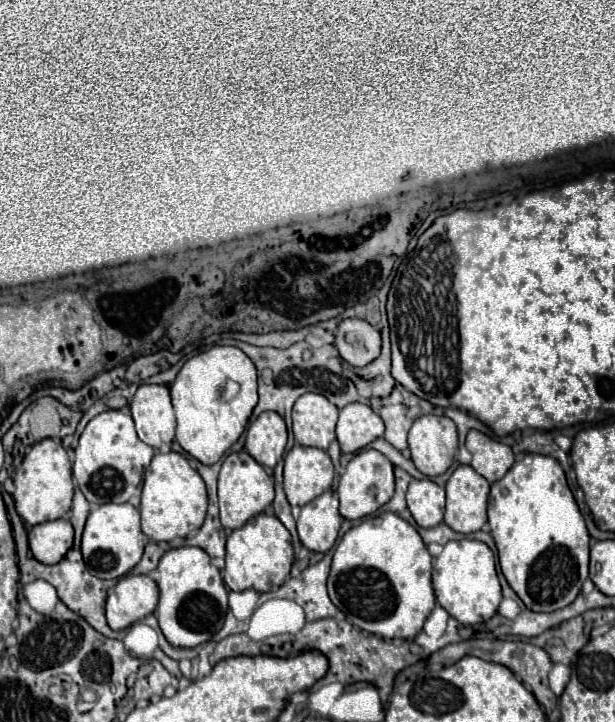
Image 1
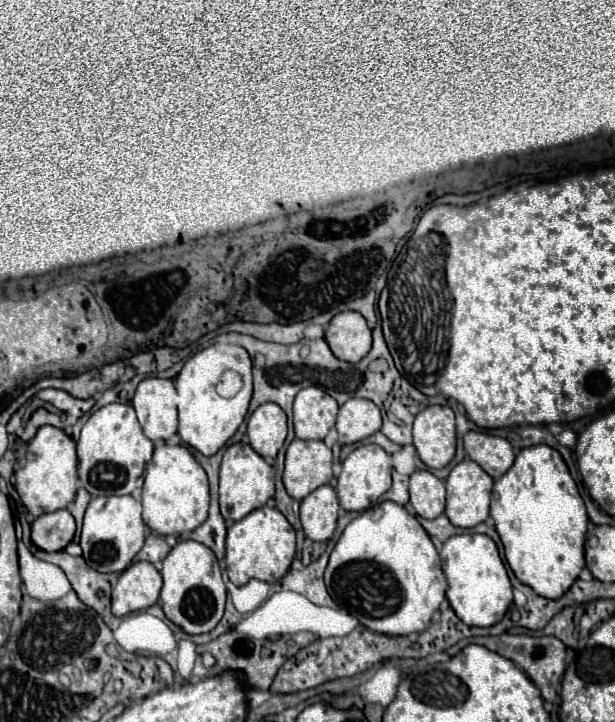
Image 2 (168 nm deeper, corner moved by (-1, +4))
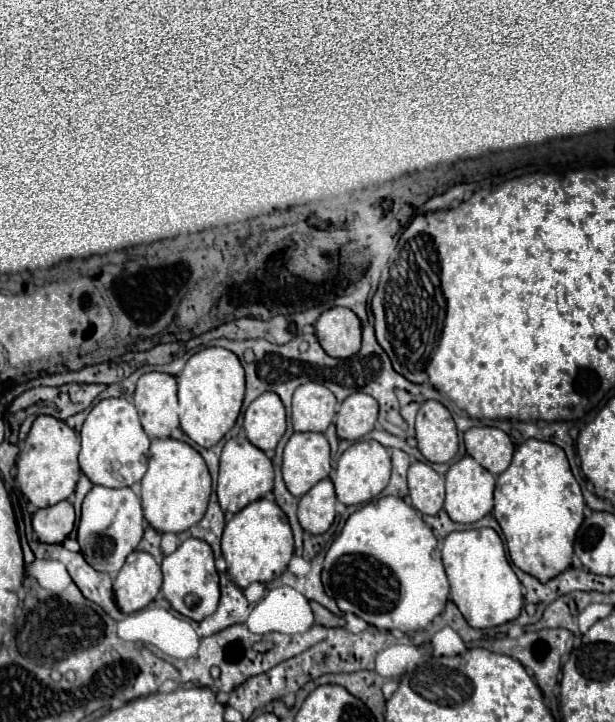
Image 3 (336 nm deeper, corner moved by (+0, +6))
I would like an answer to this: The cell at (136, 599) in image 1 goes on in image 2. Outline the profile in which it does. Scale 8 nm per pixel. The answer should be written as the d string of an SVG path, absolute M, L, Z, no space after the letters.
M136 562L128 566L118 584L112 588L112 614L126 616L144 610L158 602L162 590L162 576L150 562Z

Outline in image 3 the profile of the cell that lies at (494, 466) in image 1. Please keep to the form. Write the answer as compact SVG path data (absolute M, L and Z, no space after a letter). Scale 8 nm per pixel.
M479 426L465 432L465 448L469 456L473 456L483 468L491 474L501 474L511 458L513 458L513 444L509 436L491 426Z

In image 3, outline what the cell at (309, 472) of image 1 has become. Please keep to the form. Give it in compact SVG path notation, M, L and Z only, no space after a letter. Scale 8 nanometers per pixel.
M295 432L283 452L283 480L293 496L303 496L331 472L329 442L319 432Z

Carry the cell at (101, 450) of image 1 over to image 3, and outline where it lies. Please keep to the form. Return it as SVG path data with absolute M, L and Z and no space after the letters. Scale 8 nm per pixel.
M105 398L93 406L81 428L81 472L93 482L107 488L123 488L139 482L147 470L149 438L141 428L137 408L127 398Z

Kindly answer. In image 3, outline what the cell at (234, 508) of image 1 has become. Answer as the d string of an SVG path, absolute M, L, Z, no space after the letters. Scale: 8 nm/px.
M235 436L227 440L221 452L221 468L217 478L217 496L221 508L229 514L235 514L241 508L245 508L249 502L263 498L271 490L273 490L273 464L265 456L265 452L253 446L243 436Z

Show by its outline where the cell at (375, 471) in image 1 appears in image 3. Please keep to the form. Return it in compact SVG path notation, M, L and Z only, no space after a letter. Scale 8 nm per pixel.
M375 440L355 442L341 454L341 458L337 462L337 468L335 468L333 484L335 484L337 500L347 504L347 506L369 502L373 498L377 498L379 492L389 484L389 476L391 476L389 450Z

